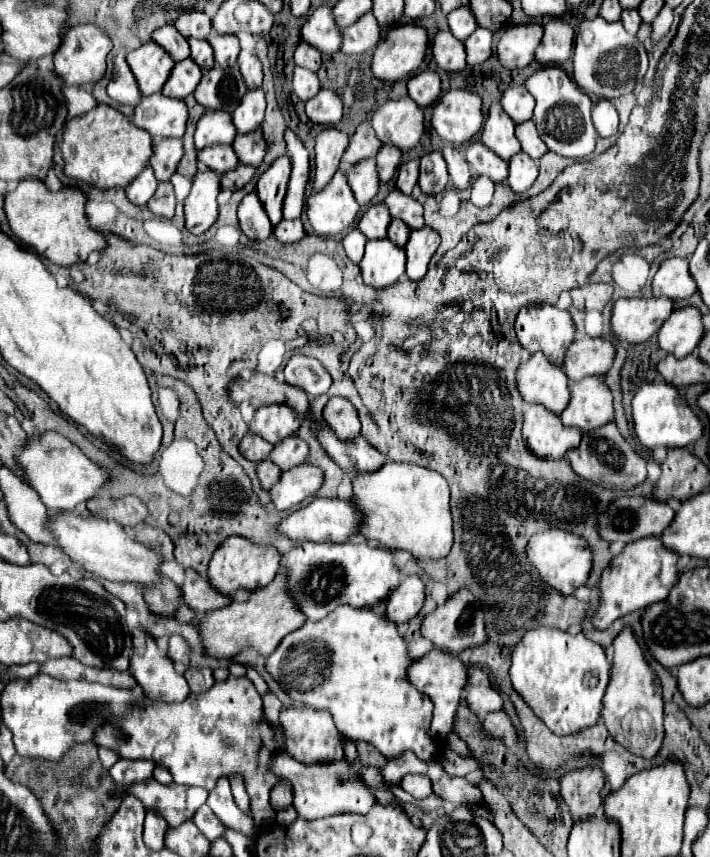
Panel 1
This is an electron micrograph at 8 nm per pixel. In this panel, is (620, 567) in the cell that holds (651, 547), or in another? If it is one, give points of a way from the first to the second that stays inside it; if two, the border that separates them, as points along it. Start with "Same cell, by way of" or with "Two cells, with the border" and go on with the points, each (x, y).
Same cell, by way of (632, 551)

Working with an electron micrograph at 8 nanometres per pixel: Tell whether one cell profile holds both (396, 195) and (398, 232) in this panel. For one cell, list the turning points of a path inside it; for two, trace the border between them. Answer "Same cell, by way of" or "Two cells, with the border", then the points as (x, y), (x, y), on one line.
Two cells, with the border (392, 219), (398, 218), (399, 220), (402, 220), (403, 222), (405, 222), (407, 226), (409, 226), (409, 228), (412, 231)

